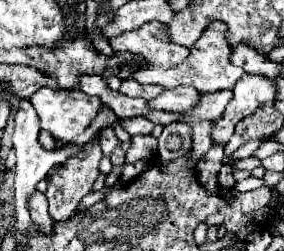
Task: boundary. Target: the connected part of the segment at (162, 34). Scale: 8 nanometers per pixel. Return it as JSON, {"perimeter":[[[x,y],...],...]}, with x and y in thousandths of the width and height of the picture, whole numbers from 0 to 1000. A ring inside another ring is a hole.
{"perimeter":[[[560,84],[511,92],[475,124],[426,131],[419,147],[384,155],[398,203],[454,203],[475,219],[504,219],[511,243],[560,259],[574,275],[609,275],[651,227],[665,227],[665,195],[595,163],[595,116],[560,100]]]}

